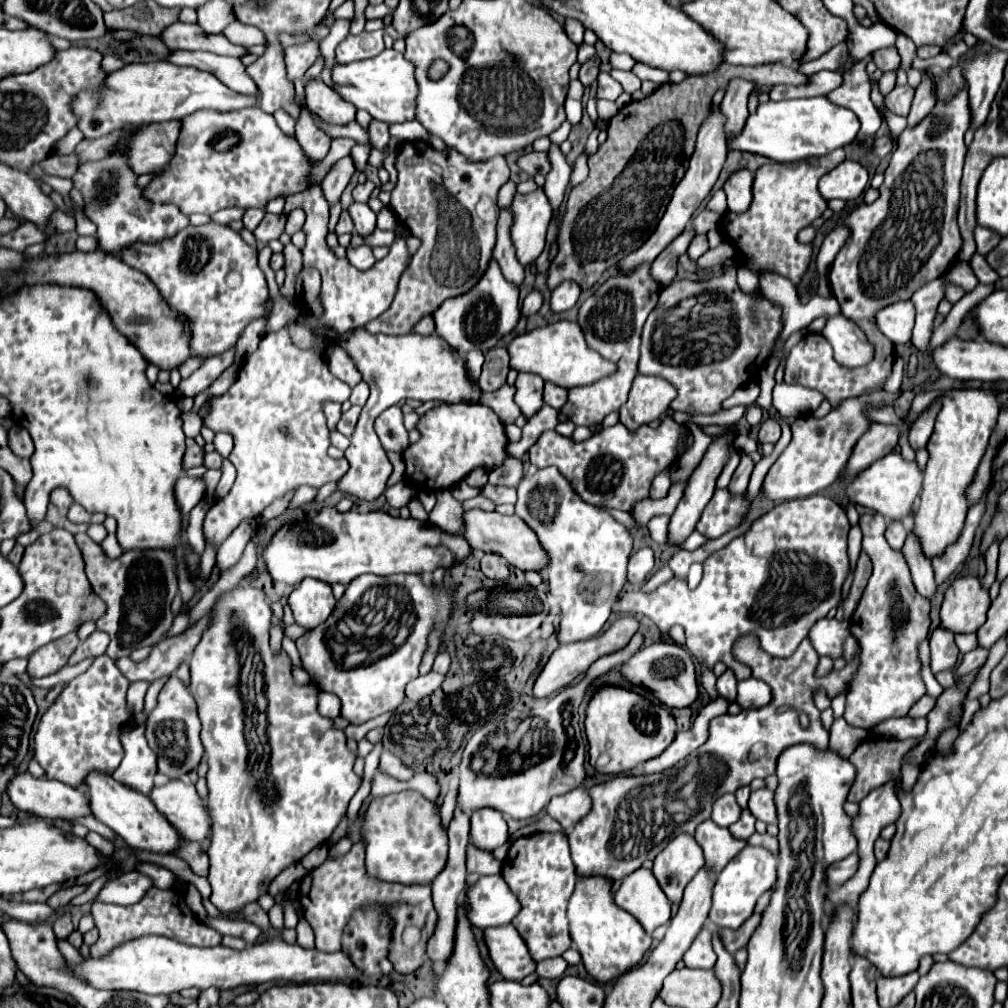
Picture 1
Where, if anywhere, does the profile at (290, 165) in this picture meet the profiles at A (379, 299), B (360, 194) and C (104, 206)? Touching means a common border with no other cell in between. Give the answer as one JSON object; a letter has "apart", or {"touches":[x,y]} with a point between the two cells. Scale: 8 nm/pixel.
{"A":{"touches":[297,191]},"B":"apart","C":{"touches":[163,203]}}

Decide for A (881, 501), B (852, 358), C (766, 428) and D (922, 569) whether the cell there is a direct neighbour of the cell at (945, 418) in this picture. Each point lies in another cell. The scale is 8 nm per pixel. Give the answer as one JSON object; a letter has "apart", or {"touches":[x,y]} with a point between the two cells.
{"A":{"touches":[919,493]},"B":"apart","C":"apart","D":{"touches":[919,542]}}

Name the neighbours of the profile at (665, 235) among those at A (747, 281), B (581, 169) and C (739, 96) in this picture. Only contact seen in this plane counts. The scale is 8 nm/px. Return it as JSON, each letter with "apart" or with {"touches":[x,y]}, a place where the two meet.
{"A":"apart","B":"apart","C":{"touches":[724,120]}}

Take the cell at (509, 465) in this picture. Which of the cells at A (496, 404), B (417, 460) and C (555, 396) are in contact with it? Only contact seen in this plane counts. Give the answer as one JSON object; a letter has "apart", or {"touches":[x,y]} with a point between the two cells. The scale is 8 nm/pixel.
{"A":"apart","B":{"touches":[499,464]},"C":"apart"}

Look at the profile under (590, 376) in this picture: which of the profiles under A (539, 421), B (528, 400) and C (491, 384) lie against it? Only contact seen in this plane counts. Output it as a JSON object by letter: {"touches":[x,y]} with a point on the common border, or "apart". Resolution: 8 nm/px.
{"A":"apart","B":{"touches":[533,374]},"C":{"touches":[508,356]}}

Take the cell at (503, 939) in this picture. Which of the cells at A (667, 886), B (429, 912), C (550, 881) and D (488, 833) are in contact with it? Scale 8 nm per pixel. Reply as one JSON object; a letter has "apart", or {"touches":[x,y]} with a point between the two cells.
{"A":"apart","B":"apart","C":{"touches":[524,943]},"D":"apart"}

